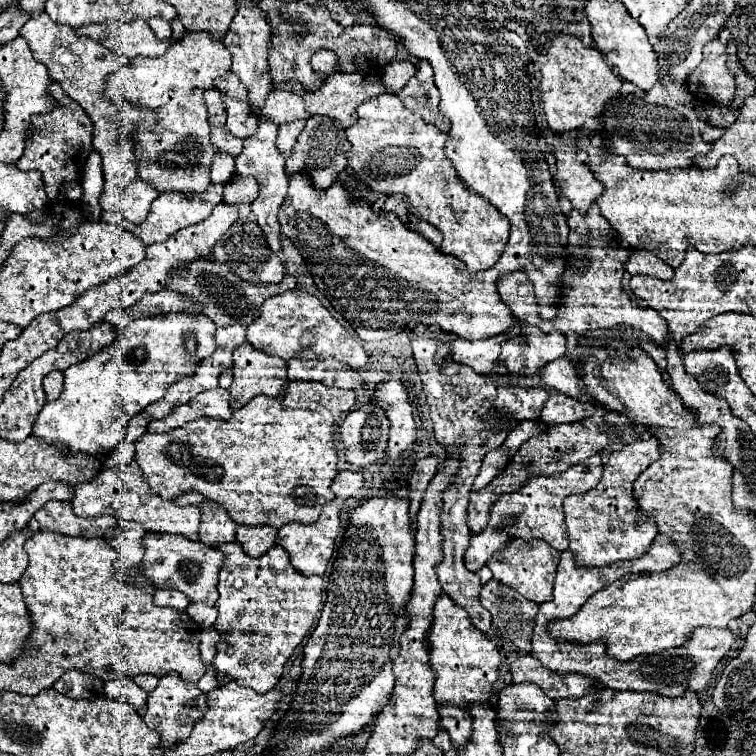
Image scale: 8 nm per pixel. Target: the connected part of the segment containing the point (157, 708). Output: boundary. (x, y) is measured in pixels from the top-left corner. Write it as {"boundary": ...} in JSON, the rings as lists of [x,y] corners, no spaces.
{"boundary":[[[169,674],[159,680],[153,692],[149,692],[147,712],[143,714],[143,720],[149,728],[155,728],[161,734],[161,746],[169,748],[189,736],[193,724],[199,718],[203,718],[205,710],[207,710],[207,696],[197,688],[197,684],[187,684],[179,678],[179,674]]]}

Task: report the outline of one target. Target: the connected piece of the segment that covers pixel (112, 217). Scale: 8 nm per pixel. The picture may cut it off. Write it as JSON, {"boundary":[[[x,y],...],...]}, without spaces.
{"boundary":[[[211,184],[205,192],[195,194],[195,196],[183,196],[183,194],[179,194],[179,192],[163,192],[163,194],[159,194],[157,200],[153,202],[147,220],[141,222],[141,224],[129,224],[121,214],[111,214],[111,212],[101,212],[101,220],[103,220],[103,222],[113,222],[113,224],[123,226],[125,230],[133,232],[137,238],[141,238],[141,240],[149,246],[149,244],[167,240],[171,234],[175,234],[175,232],[181,230],[181,228],[187,228],[187,226],[191,226],[191,224],[197,224],[197,222],[205,220],[205,218],[211,214],[213,206],[221,202],[221,198],[223,198],[223,184]]]}

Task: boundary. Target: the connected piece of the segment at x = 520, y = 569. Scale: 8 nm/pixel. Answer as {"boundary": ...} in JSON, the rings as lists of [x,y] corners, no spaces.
{"boundary":[[[513,540],[513,542],[509,542],[509,546],[499,550],[493,556],[493,560],[487,562],[487,566],[493,572],[495,580],[509,584],[513,590],[517,590],[527,600],[541,604],[553,596],[553,576],[555,576],[555,568],[557,568],[557,556],[559,556],[559,552],[555,548],[551,548],[549,544],[545,544],[545,540],[531,540],[531,542]]]}

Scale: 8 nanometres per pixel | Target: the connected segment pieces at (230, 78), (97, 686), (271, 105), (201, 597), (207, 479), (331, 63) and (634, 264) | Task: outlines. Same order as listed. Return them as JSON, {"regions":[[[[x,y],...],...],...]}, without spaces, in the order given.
{"regions":[[[[225,72],[225,76],[219,76],[215,88],[221,94],[225,94],[225,96],[229,96],[233,100],[249,102],[249,94],[245,92],[245,84],[241,84],[241,80],[237,80],[237,76],[233,76],[231,72]]],[[[69,670],[65,672],[53,688],[69,698],[99,698],[103,696],[105,682],[101,678],[93,678],[89,672]]],[[[277,88],[277,90],[269,92],[261,112],[251,110],[251,116],[259,118],[259,120],[273,120],[275,124],[287,124],[287,122],[295,122],[299,118],[309,118],[311,114],[305,108],[301,96],[297,96],[289,90]]],[[[147,532],[143,536],[143,546],[145,546],[145,556],[141,562],[141,572],[155,586],[179,590],[191,602],[209,602],[209,604],[217,602],[217,598],[219,598],[217,576],[219,576],[221,564],[225,560],[221,550],[205,546],[195,540],[189,540],[179,534],[157,534],[157,532]]],[[[287,380],[281,396],[255,396],[243,408],[233,410],[233,416],[227,422],[217,418],[201,418],[163,434],[145,432],[135,444],[135,462],[143,470],[151,490],[161,498],[173,500],[183,492],[199,492],[207,500],[225,506],[229,516],[237,524],[245,526],[267,524],[281,528],[289,522],[311,524],[321,514],[323,504],[335,498],[331,492],[331,482],[337,476],[339,460],[335,434],[341,416],[353,406],[353,390],[329,388],[321,382],[309,380]]],[[[321,50],[313,56],[313,70],[319,70],[321,76],[329,76],[335,72],[335,60],[337,56],[329,50]]],[[[633,250],[631,258],[625,264],[625,270],[629,274],[647,274],[647,276],[655,276],[661,280],[673,278],[673,268],[647,250]]]]}

